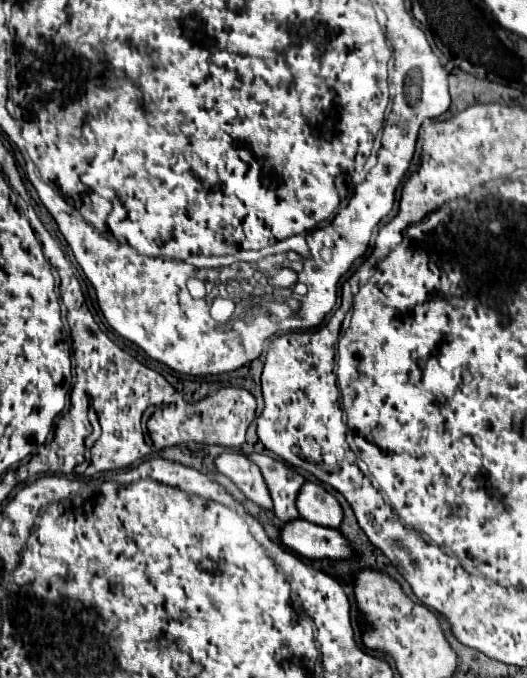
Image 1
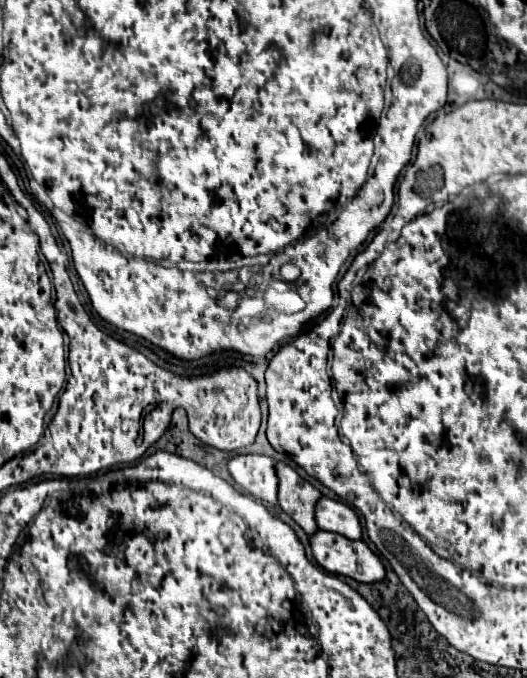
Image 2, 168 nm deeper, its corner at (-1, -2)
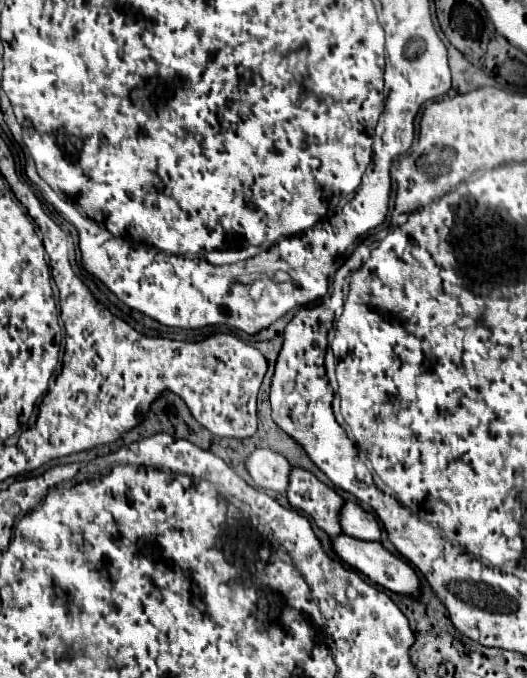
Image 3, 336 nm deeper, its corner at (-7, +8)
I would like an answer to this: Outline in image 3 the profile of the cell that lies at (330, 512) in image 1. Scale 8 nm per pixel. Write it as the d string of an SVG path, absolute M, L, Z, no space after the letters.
M347 502L341 508L341 526L343 532L351 538L359 538L365 542L381 540L381 526L371 512L365 512L359 504Z

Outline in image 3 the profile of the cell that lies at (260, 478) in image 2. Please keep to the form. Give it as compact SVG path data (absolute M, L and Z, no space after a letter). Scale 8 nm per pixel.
M255 450L247 460L247 470L259 488L283 492L289 486L291 464L271 450Z

